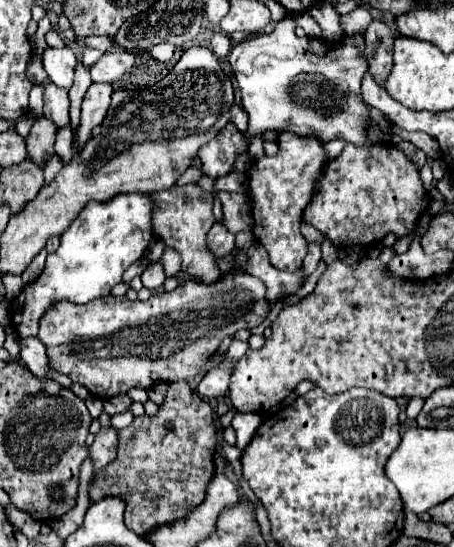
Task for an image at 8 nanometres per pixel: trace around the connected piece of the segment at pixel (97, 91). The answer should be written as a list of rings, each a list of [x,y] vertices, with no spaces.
[[[93,83],[85,93],[85,99],[81,105],[81,123],[73,137],[77,151],[81,151],[85,143],[91,139],[91,129],[103,123],[111,101],[111,93],[113,93],[111,83]]]

